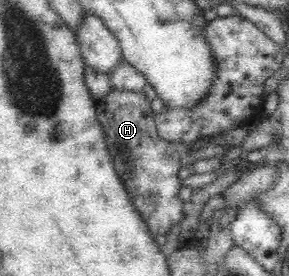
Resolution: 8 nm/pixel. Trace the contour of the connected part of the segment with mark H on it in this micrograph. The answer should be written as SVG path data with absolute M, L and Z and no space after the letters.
M112 87L110 92L106 92L104 98L94 100L94 104L98 123L106 137L108 153L110 153L114 170L118 179L122 181L132 206L140 213L144 224L148 225L148 232L152 235L165 235L174 222L182 221L180 218L184 214L183 209L186 205L178 197L178 190L181 186L181 178L178 177L178 171L181 169L178 150L158 134L155 115L143 92L120 91Z

